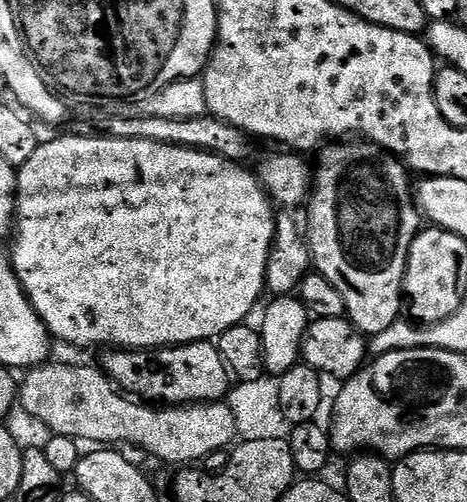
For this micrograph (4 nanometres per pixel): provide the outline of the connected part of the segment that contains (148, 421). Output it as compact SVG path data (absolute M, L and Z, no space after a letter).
M56 360L34 366L26 374L29 375L19 382L20 409L22 406L53 434L76 438L82 443L93 442L89 444L130 442L133 446L142 446L161 462L185 462L181 464L200 463L209 453L229 450L238 441L234 407L225 406L224 401L158 408L126 396L105 375L104 369L68 366Z

